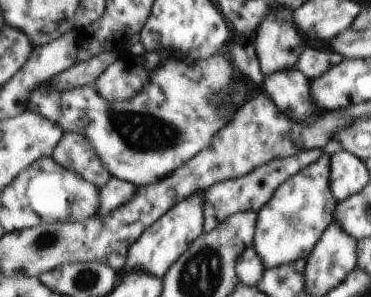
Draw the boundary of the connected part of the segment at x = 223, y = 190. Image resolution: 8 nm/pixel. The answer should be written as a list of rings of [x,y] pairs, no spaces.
[[[322,148],[302,150],[294,156],[275,159],[274,162],[257,167],[250,174],[243,175],[242,178],[215,183],[210,189],[204,191],[206,201],[203,205],[203,214],[206,216],[206,222],[204,223],[206,231],[212,231],[215,226],[228,219],[230,215],[242,213],[242,211],[258,212],[259,209],[262,209],[272,199],[272,195],[274,195],[274,192],[282,183],[296,175],[299,171],[302,171],[305,167],[308,167],[311,163],[318,161],[322,155],[324,155]]]

